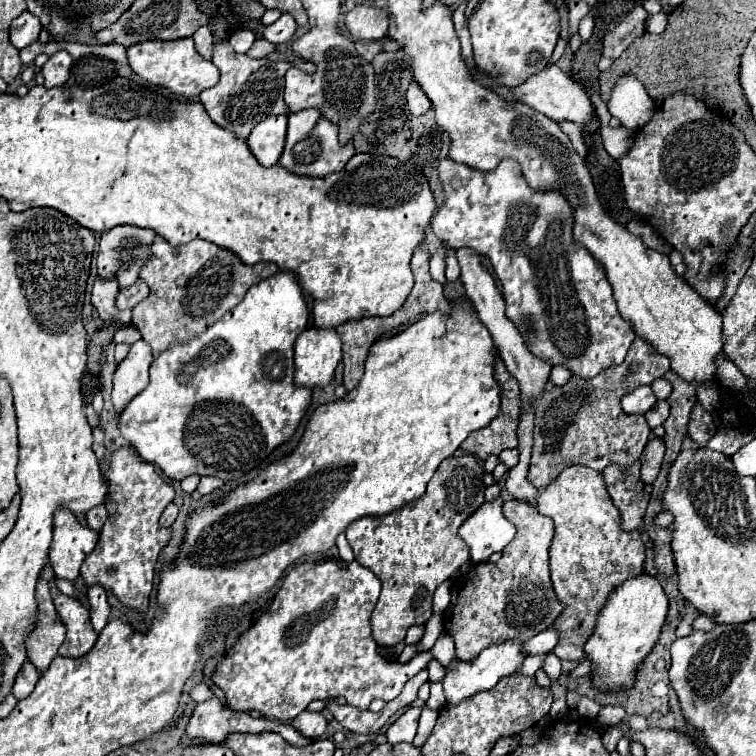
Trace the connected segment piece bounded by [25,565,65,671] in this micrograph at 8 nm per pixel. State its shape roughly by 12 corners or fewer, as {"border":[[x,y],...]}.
{"border":[[51,565],[37,581],[37,623],[25,637],[29,661],[45,671],[65,641],[51,601]]}

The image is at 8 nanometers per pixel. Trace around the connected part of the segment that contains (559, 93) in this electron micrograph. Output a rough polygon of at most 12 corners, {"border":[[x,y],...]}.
{"border":[[557,65],[511,89],[553,121],[591,123],[595,105]]}

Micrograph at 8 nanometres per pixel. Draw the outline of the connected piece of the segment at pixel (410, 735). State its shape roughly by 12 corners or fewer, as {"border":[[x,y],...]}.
{"border":[[421,707],[409,709],[387,729],[387,741],[411,743]]}

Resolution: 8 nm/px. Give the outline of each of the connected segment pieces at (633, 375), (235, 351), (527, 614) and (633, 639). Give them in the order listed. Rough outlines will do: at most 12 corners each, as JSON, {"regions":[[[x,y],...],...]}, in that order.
{"regions":[[[637,337],[621,365],[549,379],[527,479],[635,463],[651,429],[621,397],[667,371]],[[289,271],[151,363],[121,435],[227,483],[291,441],[309,311]],[[511,499],[517,535],[451,585],[443,629],[461,661],[527,641],[563,603],[553,521]],[[647,573],[609,595],[585,643],[599,691],[635,685],[669,601]]]}

